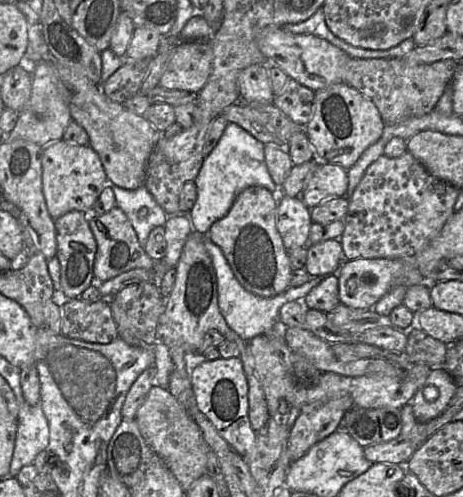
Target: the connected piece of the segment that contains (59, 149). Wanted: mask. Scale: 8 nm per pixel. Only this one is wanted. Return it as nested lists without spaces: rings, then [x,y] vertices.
[[[61,139],[43,147],[41,162],[43,195],[53,220],[70,211],[89,214],[99,195],[108,185],[100,157],[90,145],[79,145]]]

